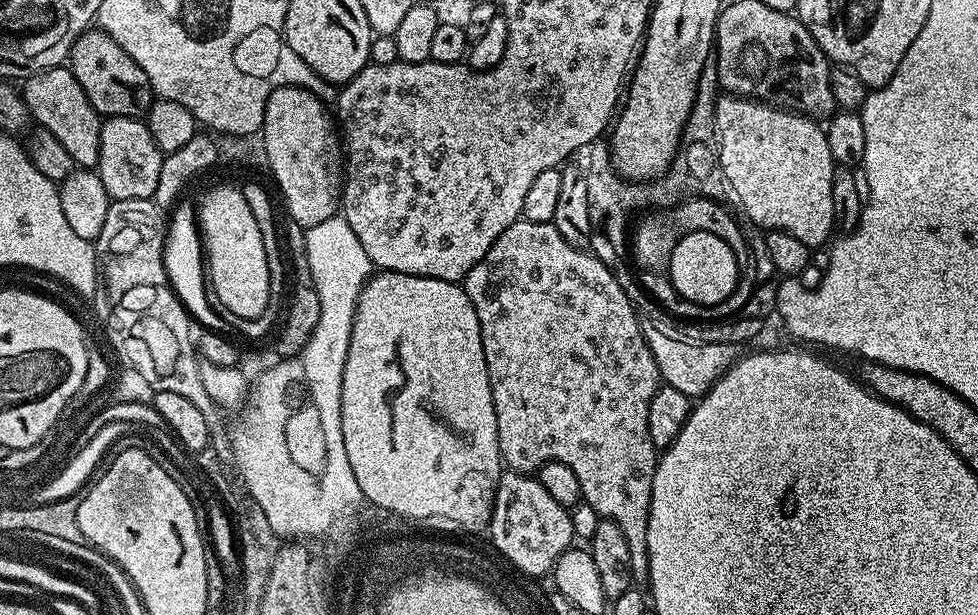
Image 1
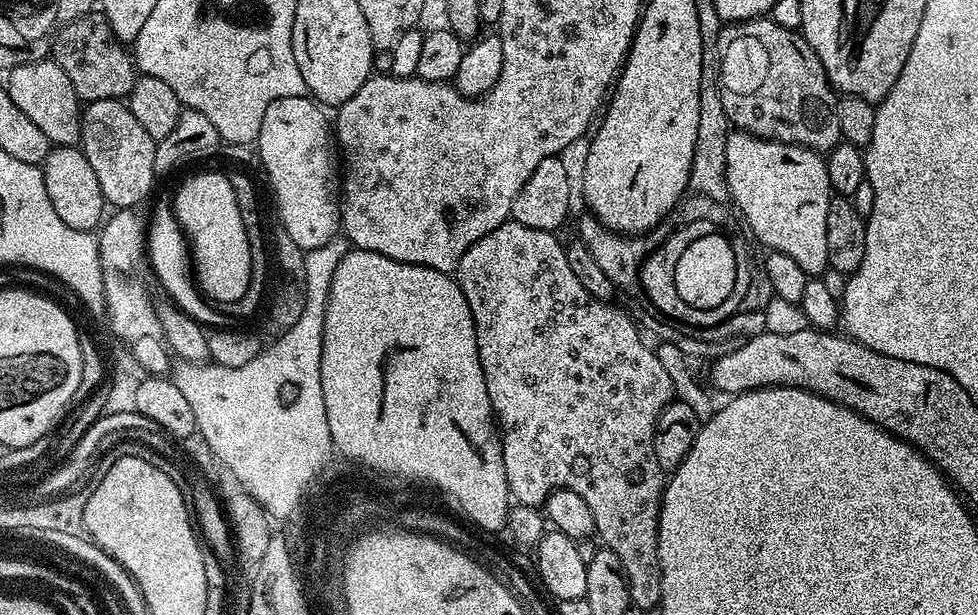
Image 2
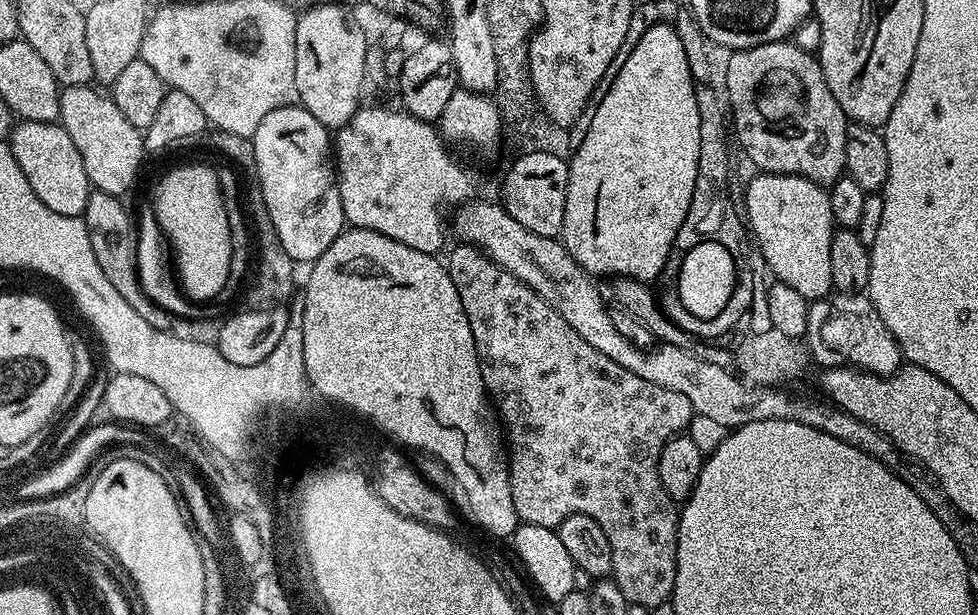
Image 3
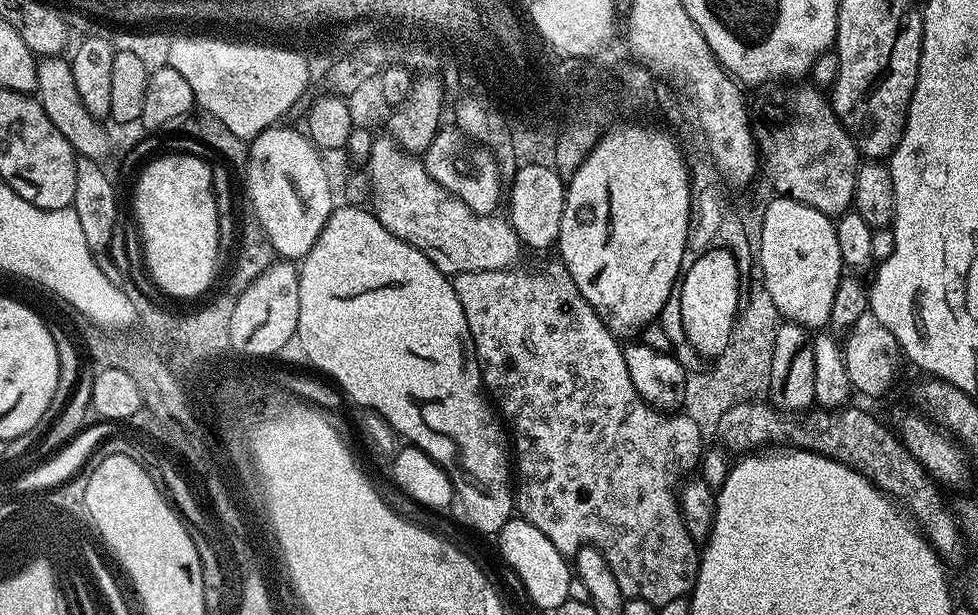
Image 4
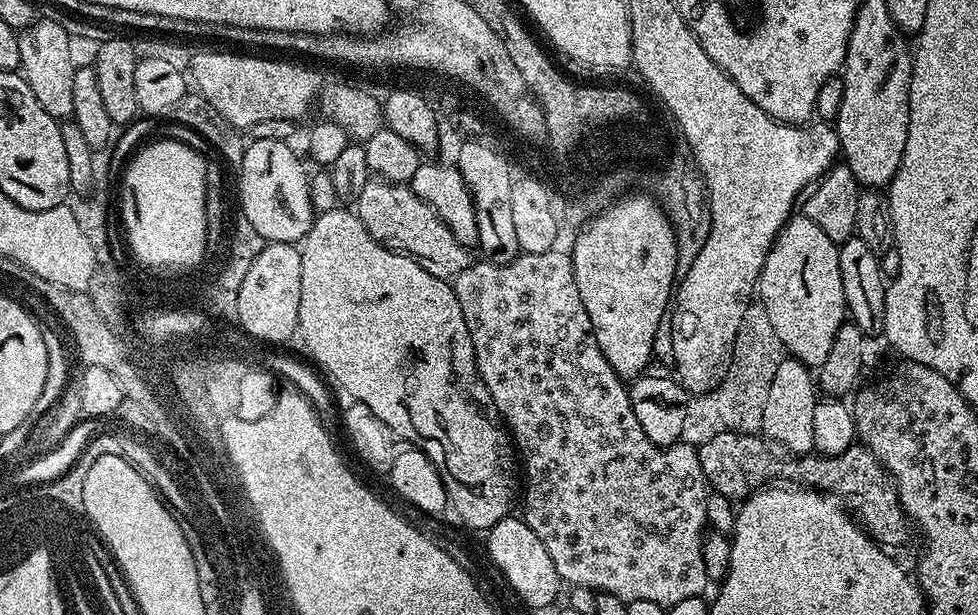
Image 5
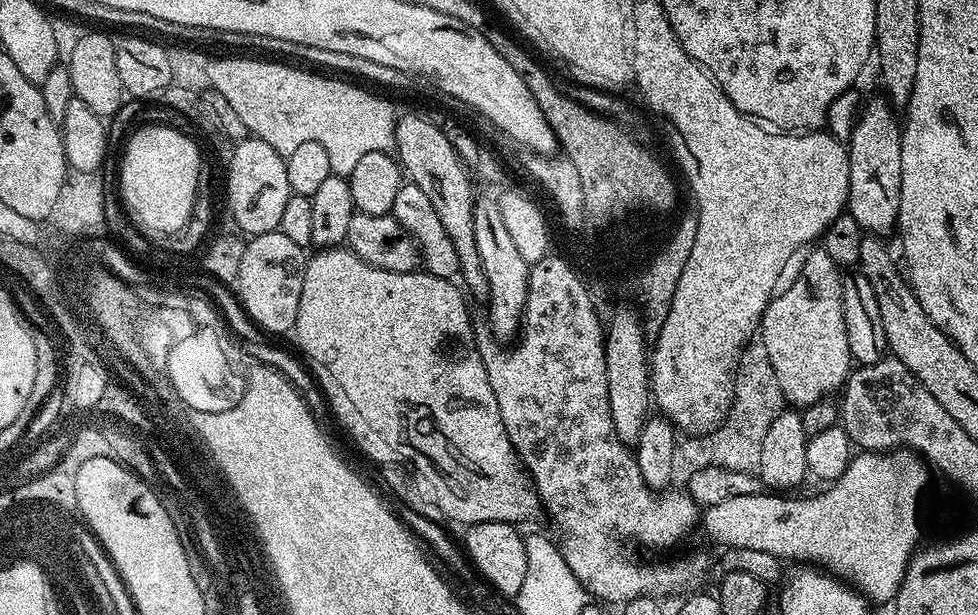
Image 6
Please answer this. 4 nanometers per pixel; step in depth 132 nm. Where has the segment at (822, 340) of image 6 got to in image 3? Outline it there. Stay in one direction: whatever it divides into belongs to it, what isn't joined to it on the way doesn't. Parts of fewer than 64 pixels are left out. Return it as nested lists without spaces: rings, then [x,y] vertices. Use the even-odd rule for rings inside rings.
[[[756,174],[744,192],[747,227],[756,235],[760,252],[775,279],[794,286],[809,302],[823,300],[833,291],[830,274],[830,242],[834,231],[828,193],[805,176]]]

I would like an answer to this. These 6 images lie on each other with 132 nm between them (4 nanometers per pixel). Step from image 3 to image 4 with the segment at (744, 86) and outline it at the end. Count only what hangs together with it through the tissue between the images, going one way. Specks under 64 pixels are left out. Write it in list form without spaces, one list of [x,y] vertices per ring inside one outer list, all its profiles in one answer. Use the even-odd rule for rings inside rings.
[[[784,82],[779,86],[765,87],[757,91],[760,93],[756,101],[751,101],[750,127],[754,148],[758,153],[758,164],[764,167],[762,176],[773,184],[776,196],[788,196],[791,200],[818,210],[826,217],[839,218],[853,207],[856,199],[856,169],[860,167],[862,157],[856,151],[856,143],[852,141],[851,134],[840,125],[840,119],[832,109],[831,99],[815,84],[800,83],[804,82]]]

